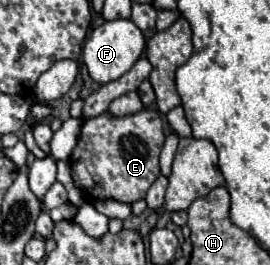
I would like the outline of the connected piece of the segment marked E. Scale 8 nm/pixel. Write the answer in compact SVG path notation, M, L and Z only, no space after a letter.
M143 109L127 117L115 117L105 111L99 117L85 119L77 147L69 159L73 181L83 191L87 203L105 199L135 203L145 197L151 183L159 177L159 151L163 141L163 119L155 109Z

